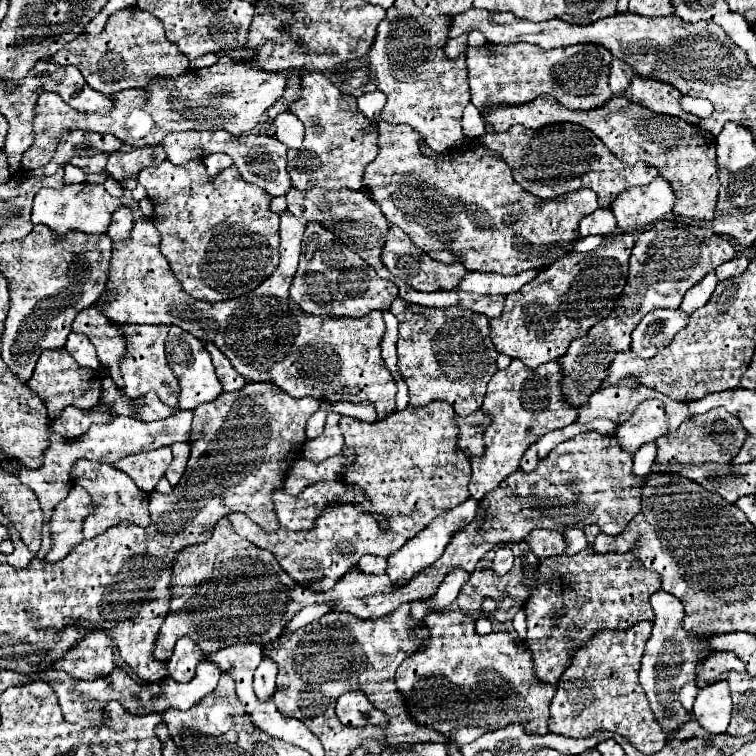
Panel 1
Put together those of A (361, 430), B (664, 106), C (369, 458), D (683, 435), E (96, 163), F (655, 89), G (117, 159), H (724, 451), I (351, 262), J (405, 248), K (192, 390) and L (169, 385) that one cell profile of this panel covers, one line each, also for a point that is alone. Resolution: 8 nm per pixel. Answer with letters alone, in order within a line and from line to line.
A C
B F
D H
E
G
I
J
K
L

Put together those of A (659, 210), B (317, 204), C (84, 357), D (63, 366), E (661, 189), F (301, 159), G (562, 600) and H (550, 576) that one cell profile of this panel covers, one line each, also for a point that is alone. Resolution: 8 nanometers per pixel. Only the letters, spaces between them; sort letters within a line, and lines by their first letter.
A E
B
C
D
F
G H

